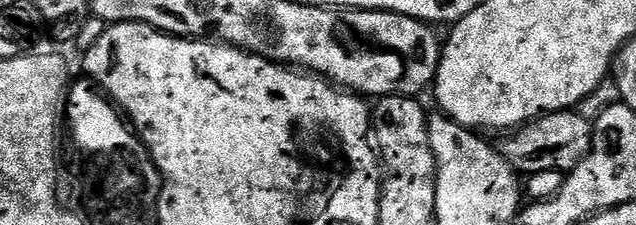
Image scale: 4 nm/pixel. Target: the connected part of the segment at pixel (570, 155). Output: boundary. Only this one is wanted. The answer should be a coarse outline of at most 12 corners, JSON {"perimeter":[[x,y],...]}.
{"perimeter":[[574,109],[527,121],[500,145],[515,173],[565,175],[594,127]]}

